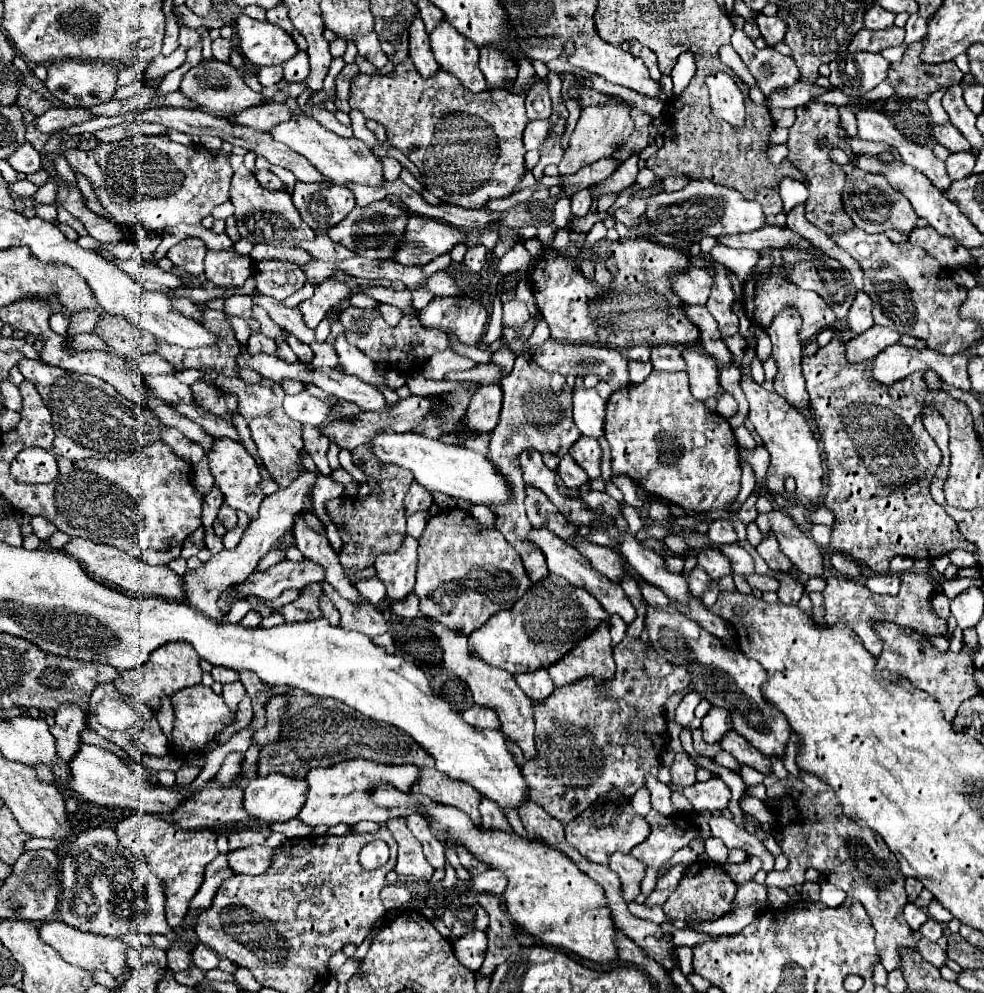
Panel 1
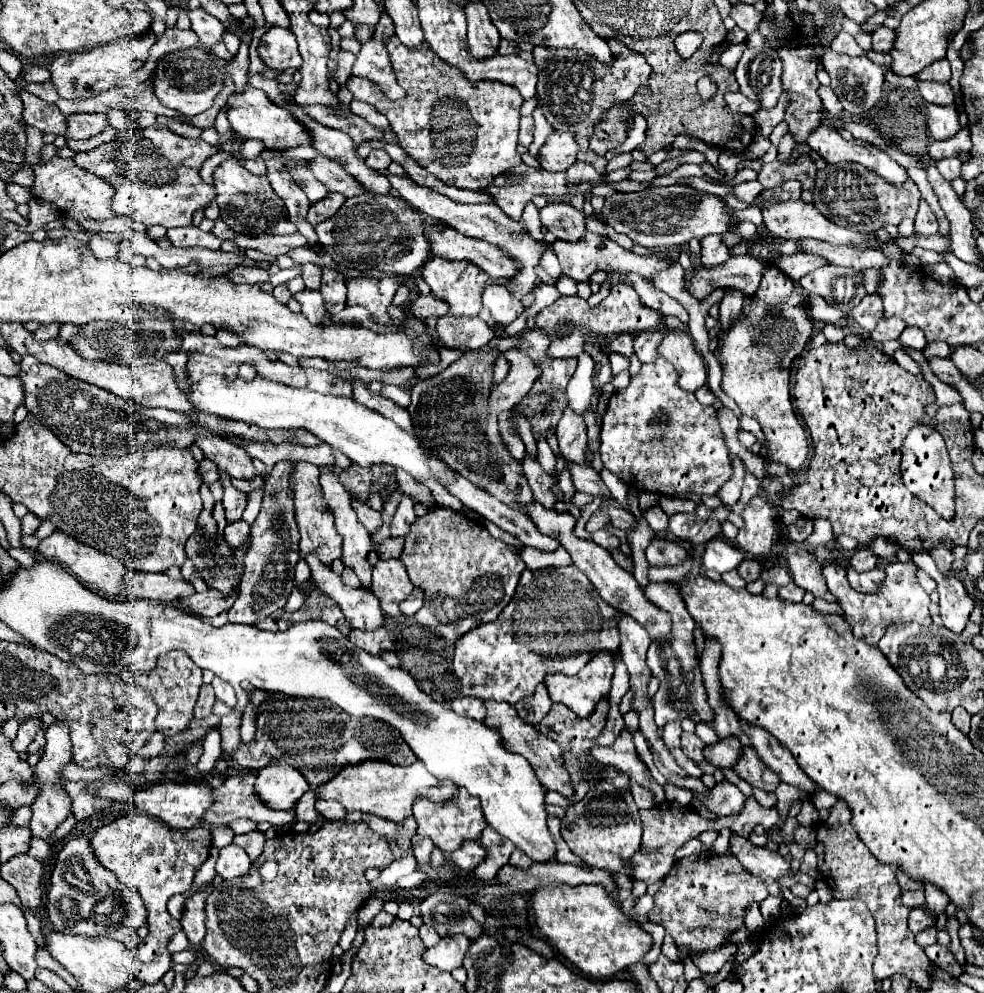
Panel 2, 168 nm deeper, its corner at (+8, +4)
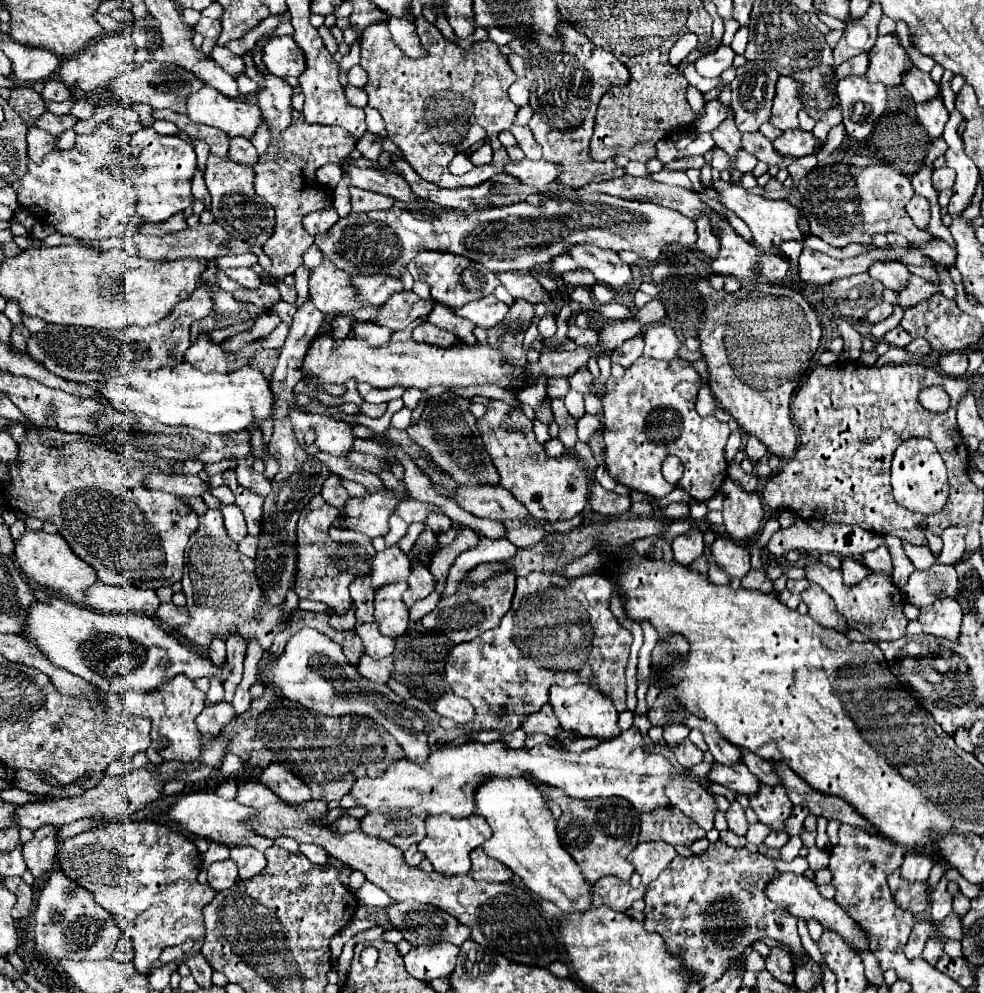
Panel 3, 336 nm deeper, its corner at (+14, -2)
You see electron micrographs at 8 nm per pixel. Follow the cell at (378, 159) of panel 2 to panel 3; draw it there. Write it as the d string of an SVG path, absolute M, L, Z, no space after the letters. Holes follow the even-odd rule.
M365 132L365 136L357 142L357 150L369 160L377 160L377 156L383 152L381 138L377 134L373 134L373 132Z

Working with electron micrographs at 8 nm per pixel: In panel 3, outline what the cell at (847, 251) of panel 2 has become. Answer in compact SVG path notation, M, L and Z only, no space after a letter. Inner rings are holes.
M883 262L883 264L873 264L873 268L869 268L869 276L883 282L893 292L901 292L903 288L907 288L911 274L907 266L901 262L895 262L895 264Z

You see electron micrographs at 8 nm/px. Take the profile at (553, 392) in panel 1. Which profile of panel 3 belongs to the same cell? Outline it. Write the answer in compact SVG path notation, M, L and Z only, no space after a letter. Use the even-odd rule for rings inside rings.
M583 368L581 372L569 376L569 384L571 384L573 390L589 390L589 382L591 382L591 380L593 380L593 376L591 376L591 372L585 370L585 368Z

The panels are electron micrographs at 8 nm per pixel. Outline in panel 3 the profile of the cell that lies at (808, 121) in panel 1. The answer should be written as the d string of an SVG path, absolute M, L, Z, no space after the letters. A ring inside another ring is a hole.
M781 76L777 82L777 94L773 98L773 110L771 110L771 124L779 130L789 130L789 128L799 128L797 112L803 108L799 96L797 96L799 84L789 78Z

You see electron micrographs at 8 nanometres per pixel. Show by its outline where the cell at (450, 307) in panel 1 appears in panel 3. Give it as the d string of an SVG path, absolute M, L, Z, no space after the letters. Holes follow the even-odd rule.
M429 250L419 252L407 264L407 270L417 280L427 280L427 284L431 286L431 296L439 304L447 304L449 308L461 308L471 300L479 300L485 296L485 292L493 292L501 284L495 272L487 270L481 264L475 264L473 260L465 260L463 256L453 256L449 252L429 252Z

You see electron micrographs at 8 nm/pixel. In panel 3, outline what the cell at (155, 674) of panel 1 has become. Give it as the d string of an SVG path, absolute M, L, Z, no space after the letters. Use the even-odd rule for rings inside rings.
M175 676L159 692L153 692L153 712L145 718L153 720L151 748L165 760L195 762L201 756L201 738L195 726L195 718L205 708L205 694L199 692L187 676Z

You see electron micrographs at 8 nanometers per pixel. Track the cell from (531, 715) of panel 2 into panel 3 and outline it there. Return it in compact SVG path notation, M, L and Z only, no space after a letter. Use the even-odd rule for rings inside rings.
M545 704L541 708L541 712L535 712L531 716L525 718L525 724L523 724L523 730L527 734L533 734L533 732L543 732L547 734L549 738L557 738L557 732L559 732L559 720L551 708L551 704Z

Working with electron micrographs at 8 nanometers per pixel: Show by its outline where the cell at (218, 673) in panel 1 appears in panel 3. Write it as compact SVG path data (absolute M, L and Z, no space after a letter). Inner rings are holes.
M219 702L219 704L205 706L205 710L197 716L195 722L197 722L199 734L203 734L203 738L215 738L235 716L237 714L231 704Z

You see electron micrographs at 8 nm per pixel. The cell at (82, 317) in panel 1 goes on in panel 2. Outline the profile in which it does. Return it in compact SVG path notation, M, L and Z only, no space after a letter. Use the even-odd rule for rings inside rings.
M47 324L47 326L39 326L39 328L33 332L33 336L35 336L37 340L57 338L57 336L59 336L59 328L61 328L61 324Z

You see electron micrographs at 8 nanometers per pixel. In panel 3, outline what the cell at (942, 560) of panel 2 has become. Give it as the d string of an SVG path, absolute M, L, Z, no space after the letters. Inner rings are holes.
M937 562L927 570L915 570L909 582L905 584L903 594L905 594L905 602L917 608L927 608L941 596L957 598L959 578L955 566Z

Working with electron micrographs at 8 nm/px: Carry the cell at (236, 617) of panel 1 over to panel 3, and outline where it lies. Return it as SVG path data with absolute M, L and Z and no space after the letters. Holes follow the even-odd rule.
M375 622L371 624L361 624L361 626L355 626L355 632L357 636L363 640L363 646L365 646L365 652L373 658L385 658L389 654L393 654L395 650L395 640L389 638L389 636L383 636L377 628Z

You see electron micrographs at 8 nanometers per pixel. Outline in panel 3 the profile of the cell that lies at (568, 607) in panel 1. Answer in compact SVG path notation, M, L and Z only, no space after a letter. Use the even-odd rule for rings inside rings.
M533 572L525 578L517 578L517 590L515 590L515 598L513 598L513 604L511 604L511 610L503 616L501 624L485 634L481 634L477 640L471 640L471 642L463 642L463 644L457 644L451 652L449 652L449 660L445 664L445 680L449 682L451 690L457 694L457 696L463 696L467 698L473 706L475 706L475 718L465 724L465 726L457 726L455 730L447 730L437 742L439 744L445 744L445 742L451 742L463 734L473 734L473 732L483 732L483 730L501 730L501 732L515 732L517 728L521 728L521 722L525 720L525 716L533 714L533 712L539 712L541 706L545 706L549 702L549 686L551 684L581 684L581 682L587 682L587 680L593 680L591 684L603 692L607 698L611 698L611 702L615 704L617 712L623 712L625 710L625 666L627 666L627 660L629 660L629 646L631 646L631 632L627 628L623 628L617 618L611 614L609 610L609 602L611 602L611 592L613 592L613 584L611 580L607 580L603 574L585 574L585 576L579 576L579 578L567 578L567 586L555 586L551 582L551 576L547 574L539 574L539 572Z

